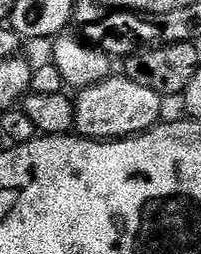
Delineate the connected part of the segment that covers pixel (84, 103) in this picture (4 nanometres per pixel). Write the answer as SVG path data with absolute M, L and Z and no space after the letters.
M112 75L107 81L89 89L78 90L74 98L75 128L74 132L90 141L119 141L122 137L137 137L148 133L160 124L163 113L164 98L149 87L131 81L125 75Z

